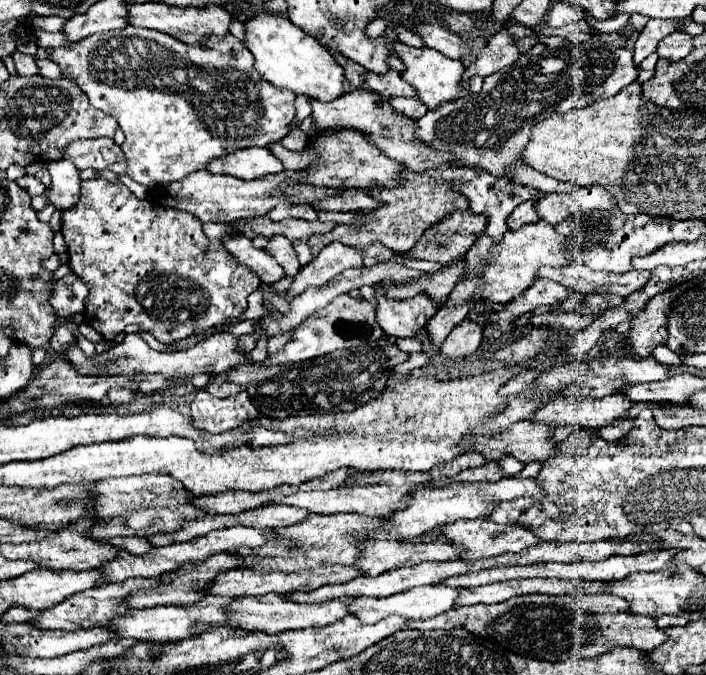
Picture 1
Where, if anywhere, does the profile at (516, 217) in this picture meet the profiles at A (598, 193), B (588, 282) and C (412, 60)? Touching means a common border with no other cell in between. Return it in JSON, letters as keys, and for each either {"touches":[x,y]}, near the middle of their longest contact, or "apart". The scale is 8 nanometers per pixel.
{"A":{"touches":[536,208]},"B":"apart","C":"apart"}

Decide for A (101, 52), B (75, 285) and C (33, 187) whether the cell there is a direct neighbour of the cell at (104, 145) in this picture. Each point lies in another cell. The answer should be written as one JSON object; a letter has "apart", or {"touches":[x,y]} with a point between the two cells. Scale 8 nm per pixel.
{"A":{"touches":[124,157]},"B":"apart","C":"apart"}

